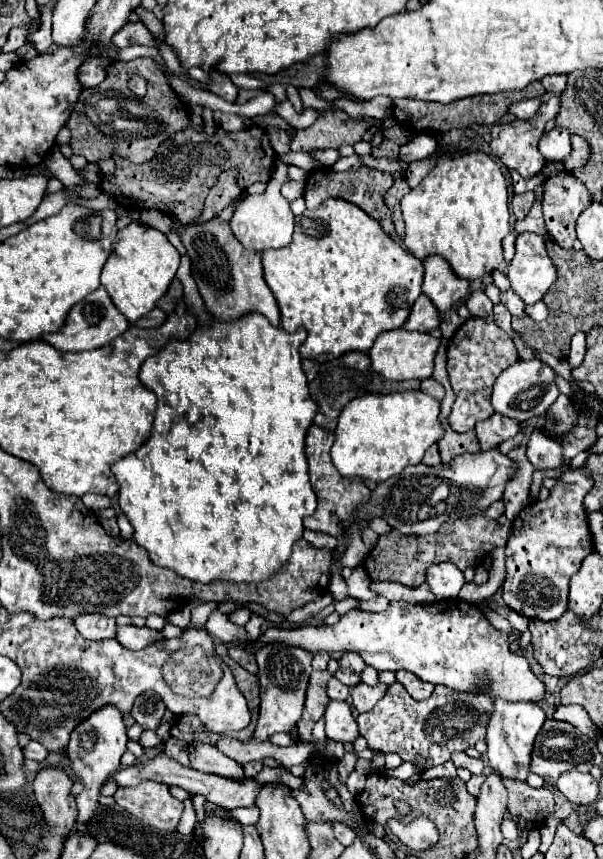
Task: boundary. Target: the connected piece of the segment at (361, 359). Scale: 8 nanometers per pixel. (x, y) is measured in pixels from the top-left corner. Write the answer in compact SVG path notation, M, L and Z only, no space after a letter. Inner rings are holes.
M349 352L349 354L343 354L335 360L323 364L319 368L319 374L315 376L315 380L309 382L309 390L311 390L311 398L319 406L319 412L313 418L313 422L317 426L323 426L325 430L333 430L341 408L347 402L351 402L353 398L357 398L361 394L373 394L373 392L375 394L389 394L389 392L399 392L399 390L419 390L419 382L389 382L383 376L379 376L377 372L373 372L371 360L367 354Z

